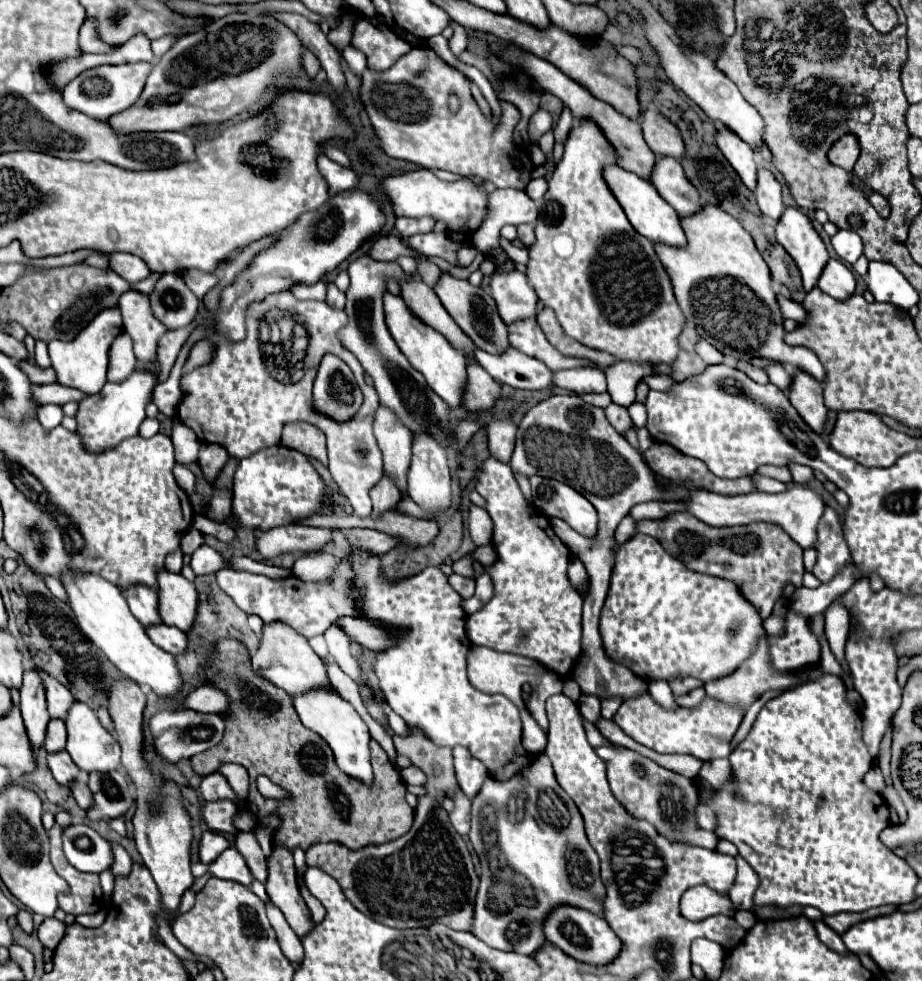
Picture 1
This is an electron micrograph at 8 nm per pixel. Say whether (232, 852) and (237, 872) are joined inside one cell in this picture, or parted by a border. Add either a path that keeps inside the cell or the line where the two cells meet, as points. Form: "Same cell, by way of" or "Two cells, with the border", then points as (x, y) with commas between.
Same cell, by way of (231, 863)

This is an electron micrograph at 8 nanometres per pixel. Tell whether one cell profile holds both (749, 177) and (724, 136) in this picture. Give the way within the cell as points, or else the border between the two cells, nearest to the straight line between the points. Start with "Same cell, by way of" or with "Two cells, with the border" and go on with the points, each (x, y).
Same cell, by way of (736, 157)

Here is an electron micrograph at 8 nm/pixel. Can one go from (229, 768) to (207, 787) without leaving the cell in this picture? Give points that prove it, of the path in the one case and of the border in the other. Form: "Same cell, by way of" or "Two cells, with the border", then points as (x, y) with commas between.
Two cells, with the border (219, 770), (220, 773), (224, 774), (224, 777), (226, 777), (226, 779), (228, 780), (228, 783), (231, 785), (231, 788), (242, 799), (245, 800)

